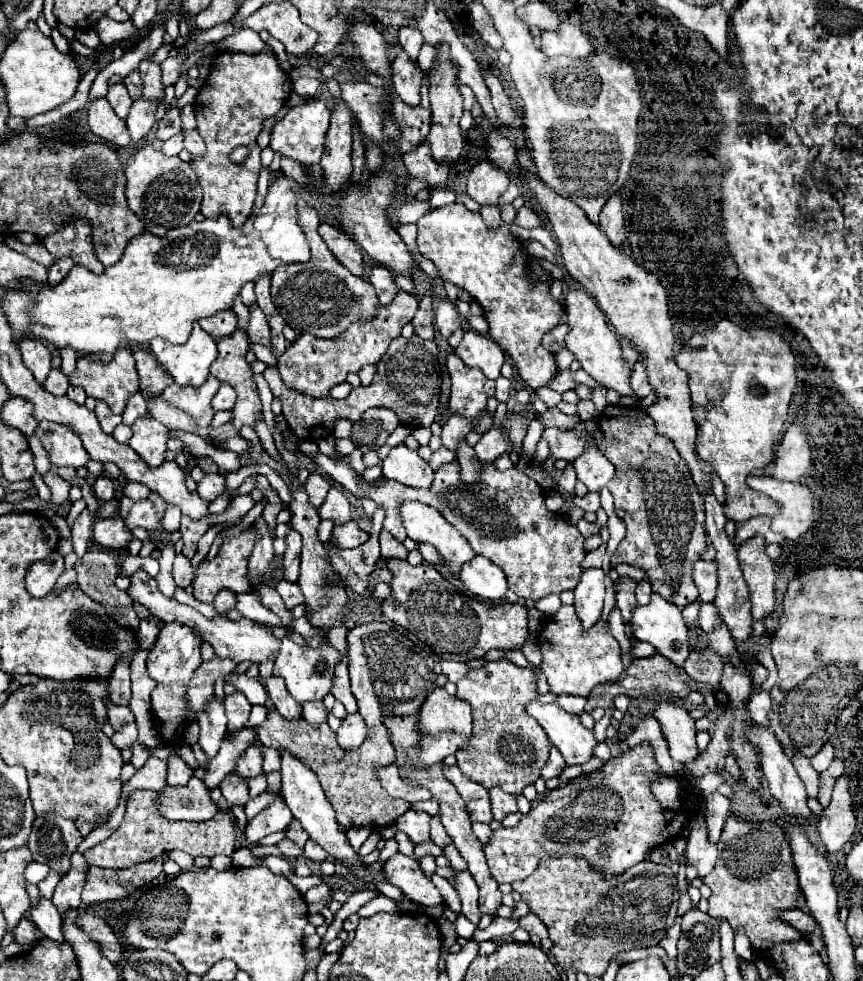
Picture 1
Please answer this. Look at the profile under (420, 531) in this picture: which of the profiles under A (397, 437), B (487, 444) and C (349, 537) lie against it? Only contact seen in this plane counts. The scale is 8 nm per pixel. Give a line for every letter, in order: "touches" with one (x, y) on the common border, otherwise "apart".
A: apart
B: apart
C: apart

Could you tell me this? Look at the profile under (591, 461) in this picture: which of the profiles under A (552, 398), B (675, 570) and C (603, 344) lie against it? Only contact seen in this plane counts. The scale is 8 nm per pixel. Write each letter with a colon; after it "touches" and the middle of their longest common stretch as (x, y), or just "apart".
A: apart
B: touches (613, 466)
C: apart

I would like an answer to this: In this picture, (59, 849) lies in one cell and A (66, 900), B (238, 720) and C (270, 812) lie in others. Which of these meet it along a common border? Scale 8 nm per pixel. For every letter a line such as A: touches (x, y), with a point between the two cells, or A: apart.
A: touches (70, 864)
B: apart
C: apart

